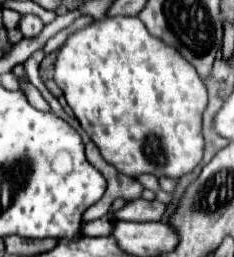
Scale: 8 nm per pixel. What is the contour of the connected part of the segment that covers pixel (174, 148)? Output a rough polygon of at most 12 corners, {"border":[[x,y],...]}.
{"border":[[138,16],[72,34],[54,80],[102,158],[178,180],[206,84]]}

